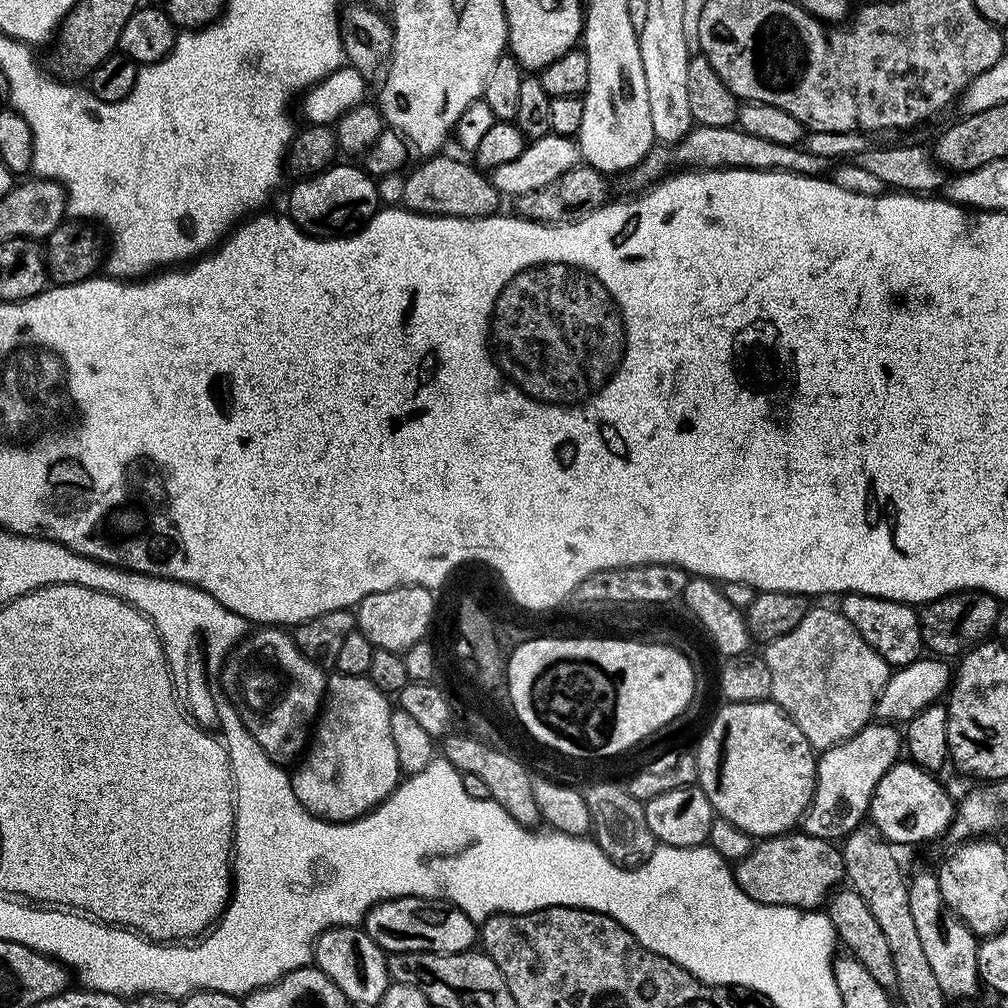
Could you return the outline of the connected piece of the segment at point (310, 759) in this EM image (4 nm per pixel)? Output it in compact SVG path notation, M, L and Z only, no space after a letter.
M336 672L327 677L324 703L314 725L314 735L299 761L300 769L291 773L292 789L305 812L333 822L357 820L377 808L401 783L398 750L394 750L394 738L390 735L390 714L394 708L388 705L388 700L386 693L378 690L367 676Z

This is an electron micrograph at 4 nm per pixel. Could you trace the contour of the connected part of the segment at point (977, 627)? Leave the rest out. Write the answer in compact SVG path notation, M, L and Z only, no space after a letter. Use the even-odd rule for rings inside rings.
M979 590L952 592L948 596L929 599L918 612L925 649L940 658L963 656L971 648L987 641L993 635L1001 607L1001 601L995 596Z

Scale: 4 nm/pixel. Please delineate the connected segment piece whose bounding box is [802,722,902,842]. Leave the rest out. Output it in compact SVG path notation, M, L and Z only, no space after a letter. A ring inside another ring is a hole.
M869 722L848 740L823 749L816 762L816 785L812 801L804 813L802 831L814 838L843 841L865 823L874 790L878 782L882 782L882 774L901 759L900 752L902 756L901 729L887 722Z

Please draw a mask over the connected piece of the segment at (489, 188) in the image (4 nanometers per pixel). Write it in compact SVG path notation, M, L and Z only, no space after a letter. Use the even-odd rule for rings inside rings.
M433 154L419 161L420 165L404 176L402 204L409 212L427 216L453 216L477 220L501 211L502 193L475 163L455 160L445 154Z

